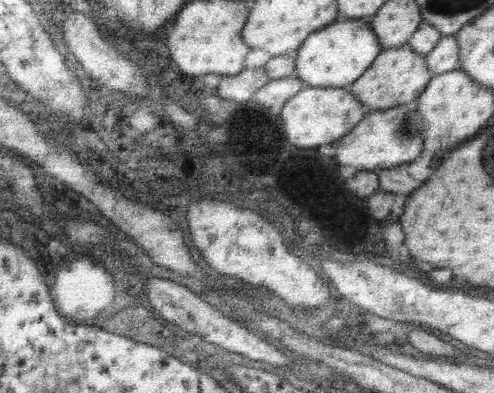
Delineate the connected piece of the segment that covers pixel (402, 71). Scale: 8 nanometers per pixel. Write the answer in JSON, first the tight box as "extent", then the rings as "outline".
{"extent":[348,44,433,111],"outline":[[[406,44],[395,49],[384,49],[348,88],[368,111],[391,109],[418,99],[433,75],[427,67],[425,55],[415,53]]]}

